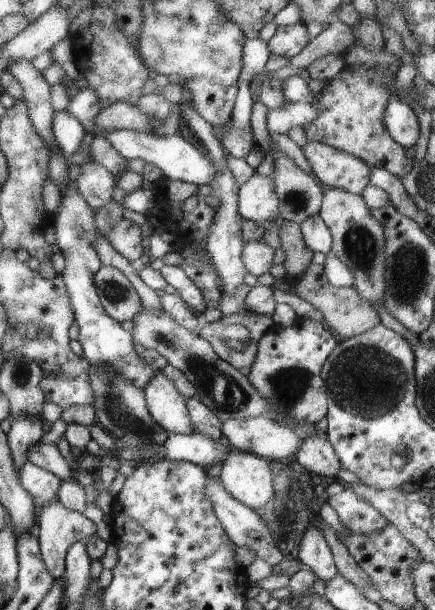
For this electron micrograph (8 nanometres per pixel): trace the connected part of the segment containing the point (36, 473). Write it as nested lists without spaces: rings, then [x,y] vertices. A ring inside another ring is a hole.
[[[26,462],[20,469],[19,480],[24,490],[33,497],[36,519],[40,518],[40,512],[50,502],[58,499],[58,490],[61,481],[50,471],[44,470],[31,462]]]

